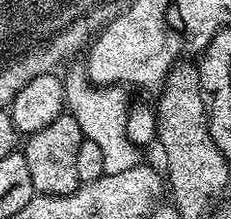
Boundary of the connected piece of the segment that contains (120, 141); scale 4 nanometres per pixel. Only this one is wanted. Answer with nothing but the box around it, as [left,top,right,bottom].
[63,64,141,175]

